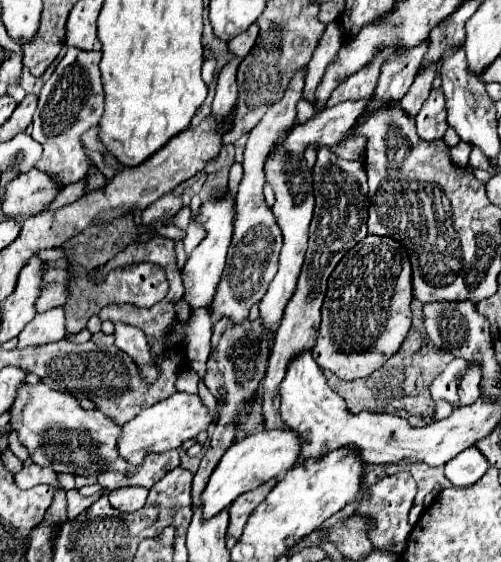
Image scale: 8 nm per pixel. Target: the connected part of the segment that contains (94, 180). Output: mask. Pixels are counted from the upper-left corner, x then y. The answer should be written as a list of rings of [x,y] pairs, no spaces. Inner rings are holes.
[[[90,166],[90,172],[88,172],[88,182],[86,182],[86,192],[94,190],[94,188],[100,188],[100,186],[106,184],[106,176],[104,174],[98,174],[96,166]]]

